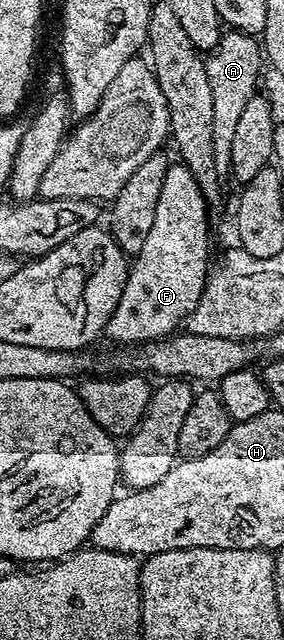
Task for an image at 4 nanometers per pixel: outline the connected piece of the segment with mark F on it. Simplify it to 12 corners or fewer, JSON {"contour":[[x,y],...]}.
{"contour":[[168,163],[111,316],[119,346],[162,340],[207,284],[197,178]]}

